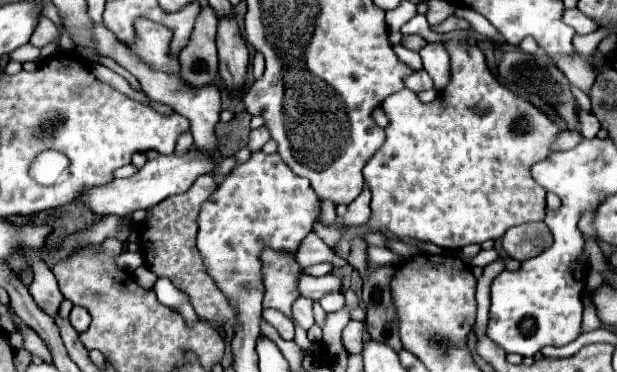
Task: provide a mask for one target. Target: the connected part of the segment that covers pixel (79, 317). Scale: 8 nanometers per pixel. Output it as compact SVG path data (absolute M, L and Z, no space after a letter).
M72 307L72 311L70 311L70 323L72 323L72 327L78 331L78 333L82 333L88 325L90 325L90 315L88 315L88 311L84 309L84 307Z

